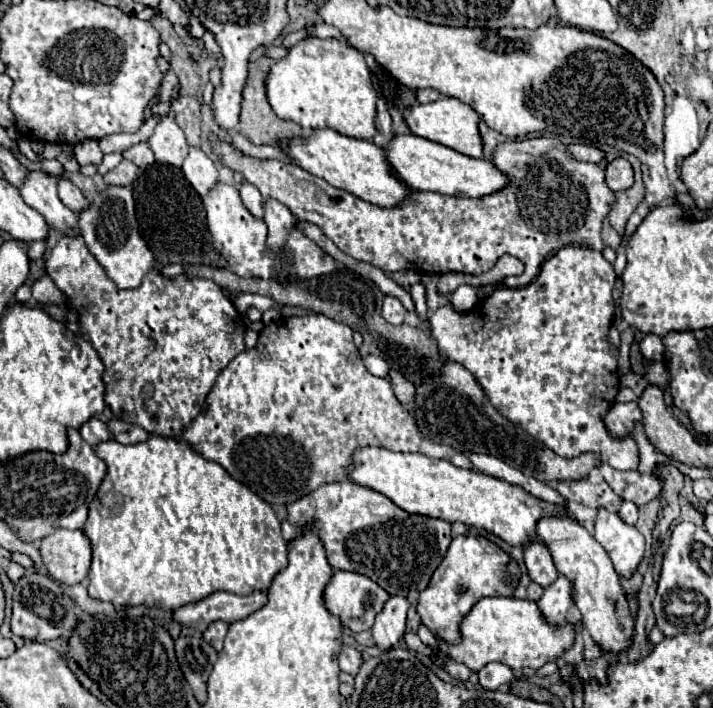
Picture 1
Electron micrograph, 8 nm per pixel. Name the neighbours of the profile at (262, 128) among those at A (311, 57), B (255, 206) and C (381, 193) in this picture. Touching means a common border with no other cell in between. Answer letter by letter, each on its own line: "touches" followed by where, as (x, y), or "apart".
A: touches (271, 105)
B: apart
C: touches (288, 138)

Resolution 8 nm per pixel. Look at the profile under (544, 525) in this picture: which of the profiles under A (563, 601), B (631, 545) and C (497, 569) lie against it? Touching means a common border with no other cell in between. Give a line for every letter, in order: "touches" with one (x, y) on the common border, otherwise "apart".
A: touches (571, 586)
B: touches (607, 554)
C: apart

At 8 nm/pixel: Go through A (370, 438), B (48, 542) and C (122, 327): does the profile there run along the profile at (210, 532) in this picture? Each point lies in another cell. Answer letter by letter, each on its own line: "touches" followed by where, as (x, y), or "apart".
A: touches (225, 470)
B: touches (91, 552)
C: touches (163, 436)

